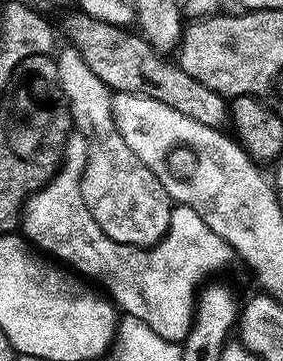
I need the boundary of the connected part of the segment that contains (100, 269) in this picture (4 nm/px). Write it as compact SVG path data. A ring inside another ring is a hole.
M70 136L65 149L65 164L56 179L44 189L38 189L25 202L25 240L42 254L100 286L122 314L147 323L147 327L163 339L183 343L193 329L195 298L199 293L197 284L235 261L232 247L219 239L219 235L215 235L215 231L211 231L211 227L207 227L207 223L186 205L174 208L173 217L168 218L169 232L153 248L136 249L133 245L115 243L102 231L99 223L95 223L81 194L81 180L88 162L89 144L85 137Z

